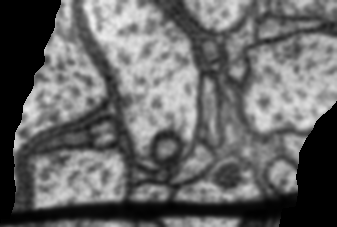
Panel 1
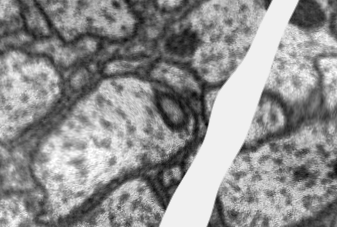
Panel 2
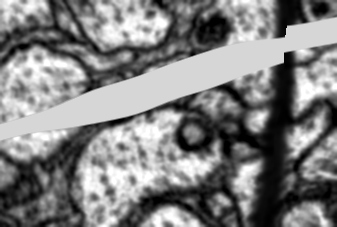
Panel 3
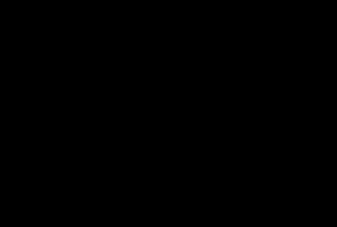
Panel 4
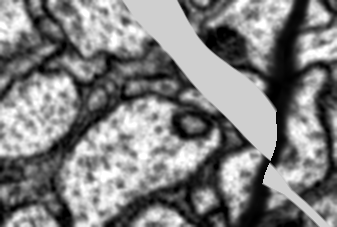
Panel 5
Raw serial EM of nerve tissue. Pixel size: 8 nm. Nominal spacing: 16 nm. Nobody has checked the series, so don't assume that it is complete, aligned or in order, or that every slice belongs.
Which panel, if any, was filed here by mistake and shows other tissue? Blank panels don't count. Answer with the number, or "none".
none

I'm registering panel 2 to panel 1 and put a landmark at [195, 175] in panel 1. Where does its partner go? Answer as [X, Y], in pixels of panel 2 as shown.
[184, 72]

